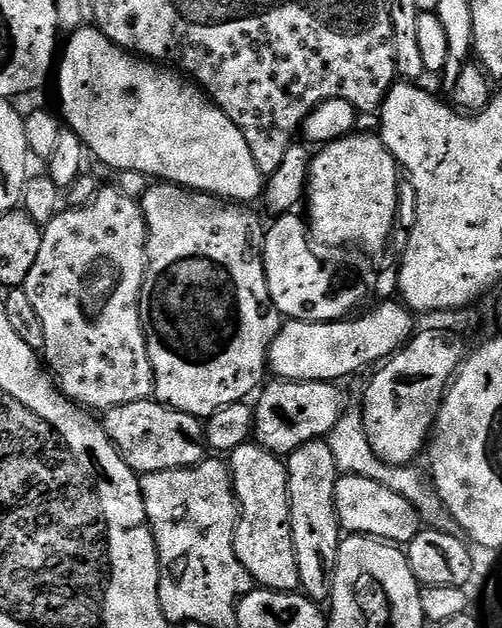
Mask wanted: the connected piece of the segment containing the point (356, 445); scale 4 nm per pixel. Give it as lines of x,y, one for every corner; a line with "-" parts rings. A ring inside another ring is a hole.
348,404
343,410
341,419
337,421
337,427
326,438
329,443
329,451
333,451
333,459
337,459
337,467
340,474
348,473
349,475
361,475
365,479
373,479
393,491
397,495
405,495
409,503
419,512
420,522
424,526
432,529
440,529
454,537
460,536
461,530
458,523
451,518
446,507
443,505
441,495
437,491
435,482
431,480
426,472
415,469
414,464
409,465
387,465
376,455
369,439
365,435
363,426
363,410
358,404

